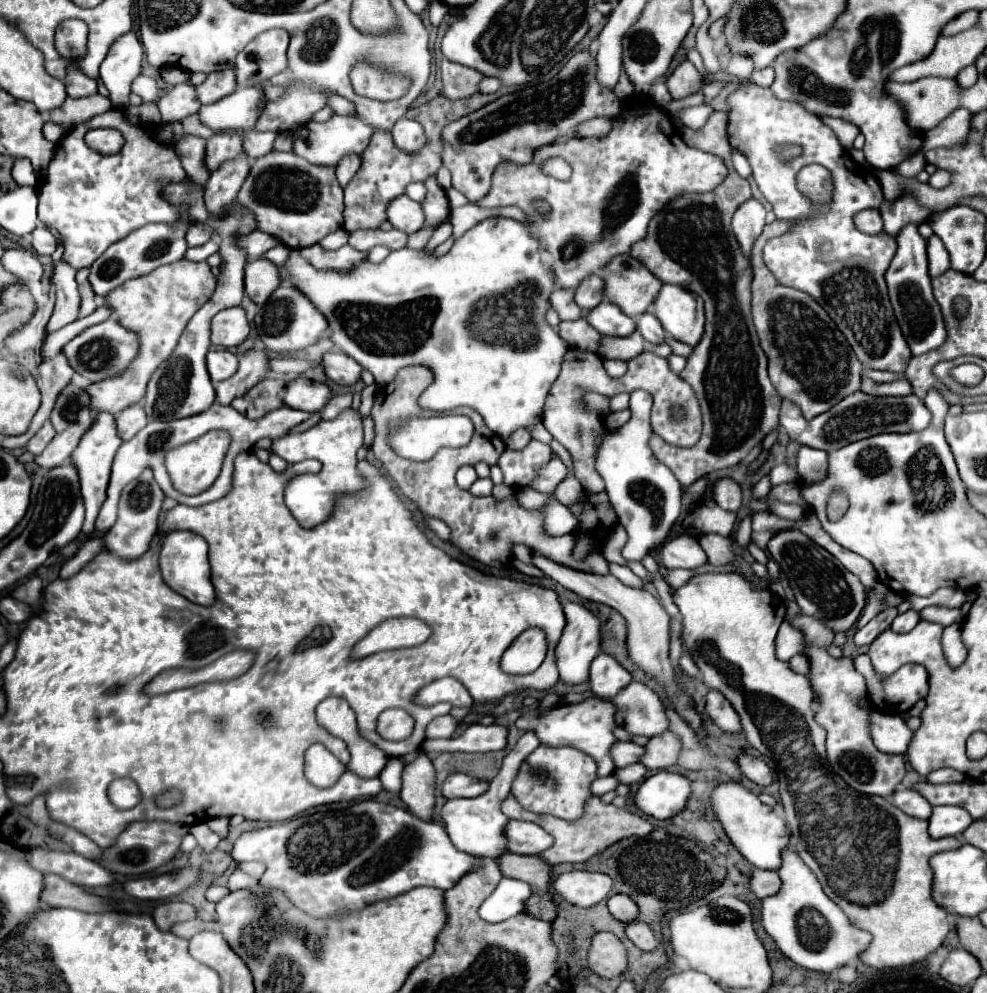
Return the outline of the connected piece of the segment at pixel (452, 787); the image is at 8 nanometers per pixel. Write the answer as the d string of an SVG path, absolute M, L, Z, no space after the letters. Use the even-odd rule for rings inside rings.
M450 774L442 784L444 798L470 798L480 796L488 790L488 782L478 782L468 774Z

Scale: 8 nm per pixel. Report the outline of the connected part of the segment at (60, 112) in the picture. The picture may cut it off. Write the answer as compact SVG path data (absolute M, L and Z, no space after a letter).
M100 94L88 96L88 98L66 98L66 102L58 108L50 112L50 120L58 126L64 126L66 130L86 122L88 118L92 118L94 114L102 114L106 110L112 108L112 102Z

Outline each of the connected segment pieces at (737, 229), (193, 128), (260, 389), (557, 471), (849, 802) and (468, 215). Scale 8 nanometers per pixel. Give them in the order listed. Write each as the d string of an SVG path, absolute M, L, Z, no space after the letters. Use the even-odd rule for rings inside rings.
M750 198L746 200L738 210L736 214L732 216L732 230L734 230L734 236L742 248L742 254L750 260L750 250L752 250L752 244L754 240L760 236L762 228L764 228L764 216L766 216L766 210L764 206Z
M196 114L186 116L186 118L182 120L182 132L184 132L184 134L194 134L194 136L198 134L198 136L202 136L202 138L206 138L206 140L214 134L210 128L206 128L206 126L200 124L200 120L198 120Z
M266 378L258 382L252 390L248 390L244 396L236 398L232 402L232 408L236 408L246 418L262 418L266 412L276 410L282 406L282 390L286 386L286 380Z
M556 456L552 458L550 464L540 466L536 472L538 472L538 476L534 478L532 488L536 488L538 492L548 492L548 494L552 494L552 490L554 490L554 488L562 482L562 478L566 478L566 474L568 474L566 466L564 466L562 460L556 458Z
M705 572L696 574L682 588L674 590L674 604L682 614L682 642L696 658L706 686L722 690L740 716L748 742L764 756L776 762L780 780L780 800L784 806L786 826L792 836L794 848L806 866L814 870L824 892L848 914L850 922L860 930L872 934L870 946L862 952L860 962L872 968L898 968L924 960L930 952L942 946L950 932L946 920L948 912L934 904L930 896L932 868L928 864L932 854L962 846L954 836L940 840L930 838L928 822L912 818L898 810L888 798L872 796L872 802L860 802L860 794L830 770L826 758L826 730L814 722L812 686L806 676L796 674L788 662L776 658L776 632L784 620L784 602L770 590L754 590L752 584L737 572ZM878 866L894 866L894 880L886 882ZM852 892L886 892L882 900L864 904L862 898L852 902Z
M468 202L460 208L454 208L450 214L450 224L454 226L454 240L458 240L458 236L462 236L466 230L476 226L484 218L492 216L510 216L516 220L524 220L524 212L520 208L482 208L478 204Z

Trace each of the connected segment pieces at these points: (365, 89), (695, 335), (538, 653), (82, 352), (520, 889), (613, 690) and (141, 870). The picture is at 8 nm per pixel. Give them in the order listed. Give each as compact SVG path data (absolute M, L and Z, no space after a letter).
M356 64L352 74L354 92L376 100L396 100L408 90L408 82L398 76L386 76L368 64Z
M662 284L652 304L654 316L662 328L684 344L698 344L704 334L704 308L690 290L674 284Z
M538 628L524 630L502 654L500 668L506 674L530 674L546 656L546 634Z
M108 318L106 322L90 326L70 340L64 346L64 354L78 374L82 374L86 380L100 382L122 374L122 370L126 370L126 366L130 366L130 362L138 356L138 334L134 334L134 330L126 330L126 326L118 326L118 320Z
M502 878L498 888L484 900L478 914L486 922L502 922L520 914L528 898L530 898L530 886L526 882Z
M600 652L590 664L590 690L598 698L612 698L632 680L630 672L610 658L610 654Z
M132 822L128 824L122 834L116 838L114 846L104 848L102 856L96 860L102 868L112 874L122 876L140 876L152 872L154 868L166 864L178 852L182 836L188 834L188 826L172 824L172 822Z

